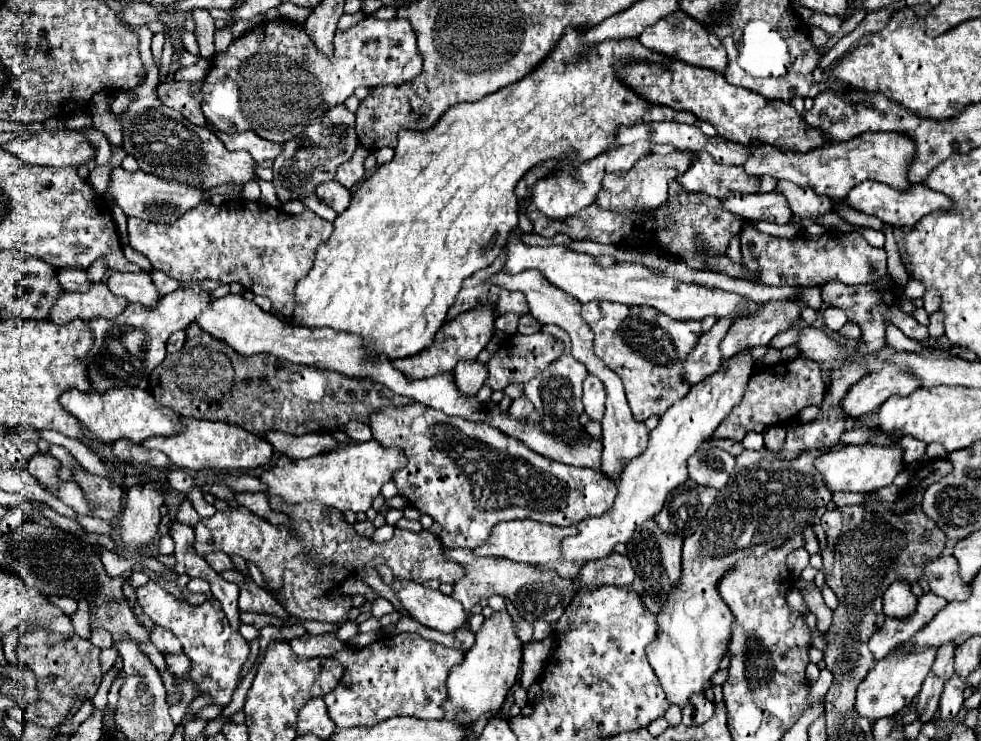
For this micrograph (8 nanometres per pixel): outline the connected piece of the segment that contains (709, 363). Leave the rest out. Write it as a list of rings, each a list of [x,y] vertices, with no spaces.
[[[717,322],[707,334],[699,338],[695,348],[689,352],[689,356],[683,362],[683,378],[689,386],[699,384],[707,376],[715,374],[721,368],[721,354],[719,354],[719,342],[723,340],[723,334],[729,330],[733,322]]]

